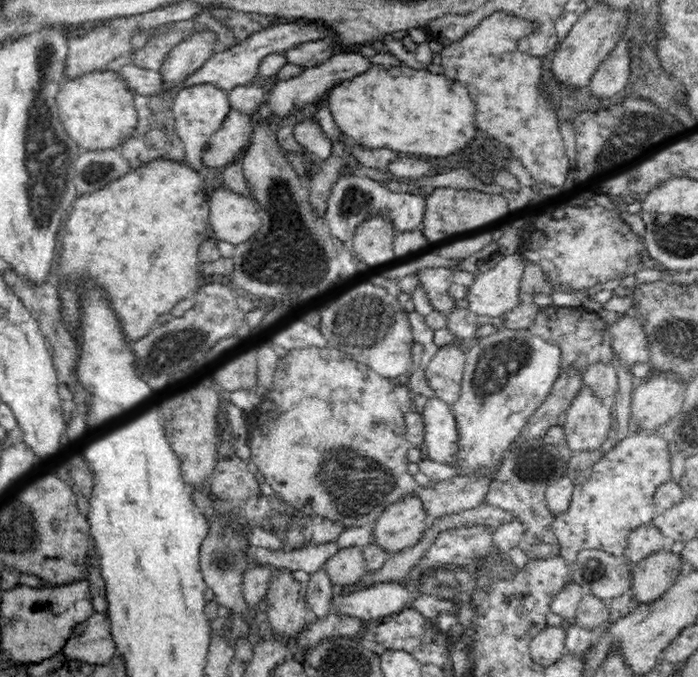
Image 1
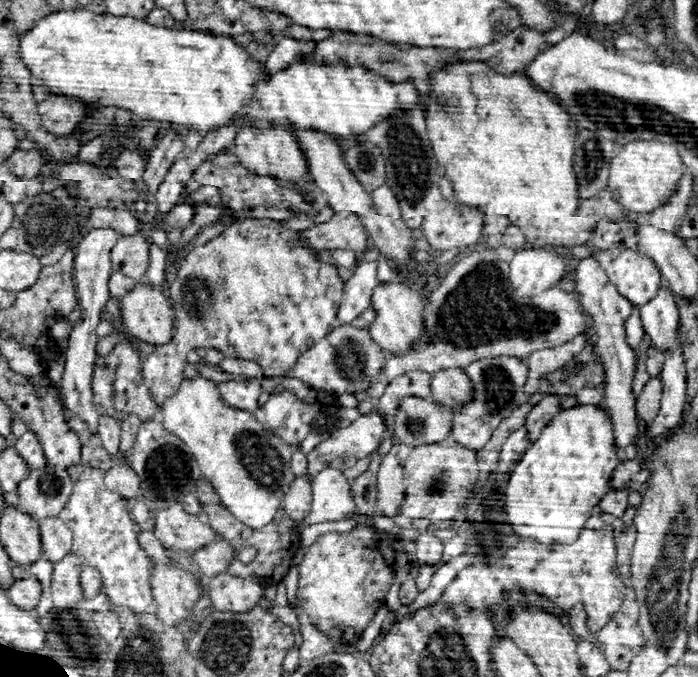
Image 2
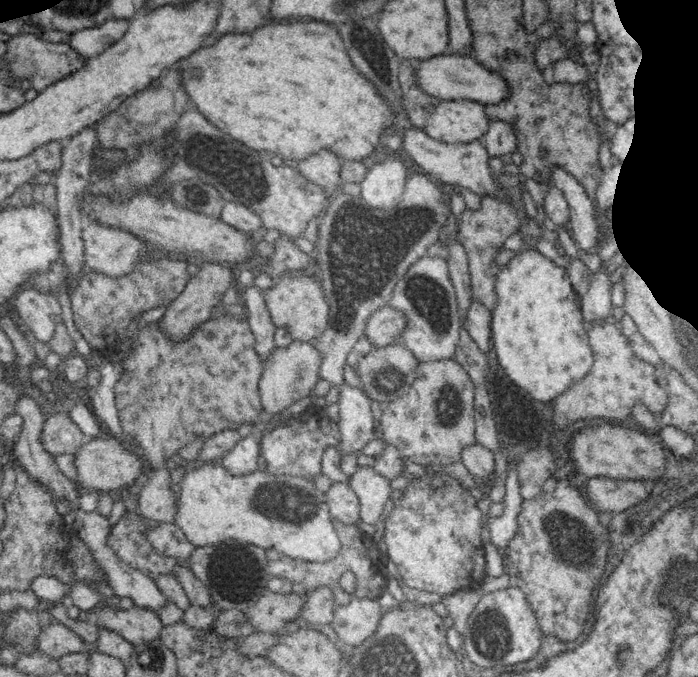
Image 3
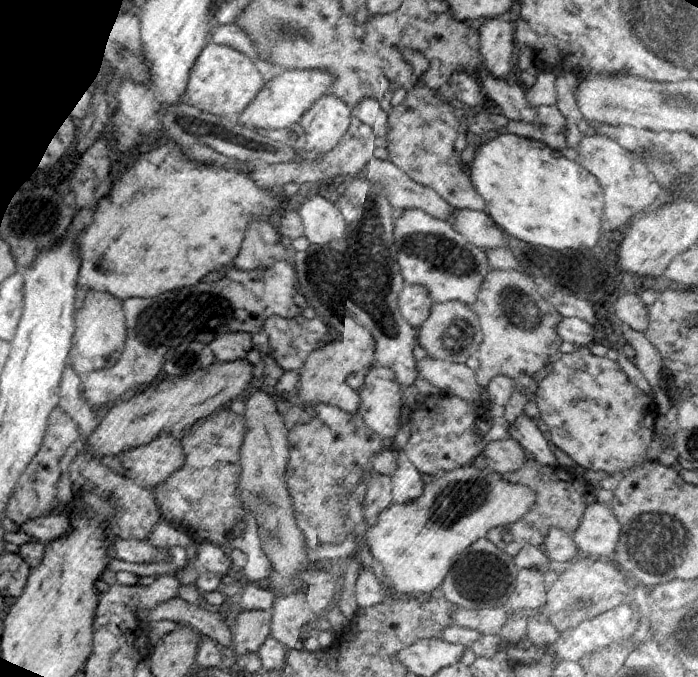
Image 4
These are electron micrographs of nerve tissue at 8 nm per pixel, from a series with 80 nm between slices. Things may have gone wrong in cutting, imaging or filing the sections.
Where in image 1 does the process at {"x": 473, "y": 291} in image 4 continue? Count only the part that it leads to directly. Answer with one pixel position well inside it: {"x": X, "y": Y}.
{"x": 352, "y": 199}

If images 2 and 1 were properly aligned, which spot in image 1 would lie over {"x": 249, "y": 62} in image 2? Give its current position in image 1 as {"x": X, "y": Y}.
{"x": 112, "y": 500}

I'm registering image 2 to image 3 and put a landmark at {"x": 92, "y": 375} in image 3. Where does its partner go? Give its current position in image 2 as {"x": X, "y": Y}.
{"x": 187, "y": 229}

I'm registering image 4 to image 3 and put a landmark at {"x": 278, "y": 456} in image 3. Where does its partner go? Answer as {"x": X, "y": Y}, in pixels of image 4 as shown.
{"x": 431, "y": 462}

